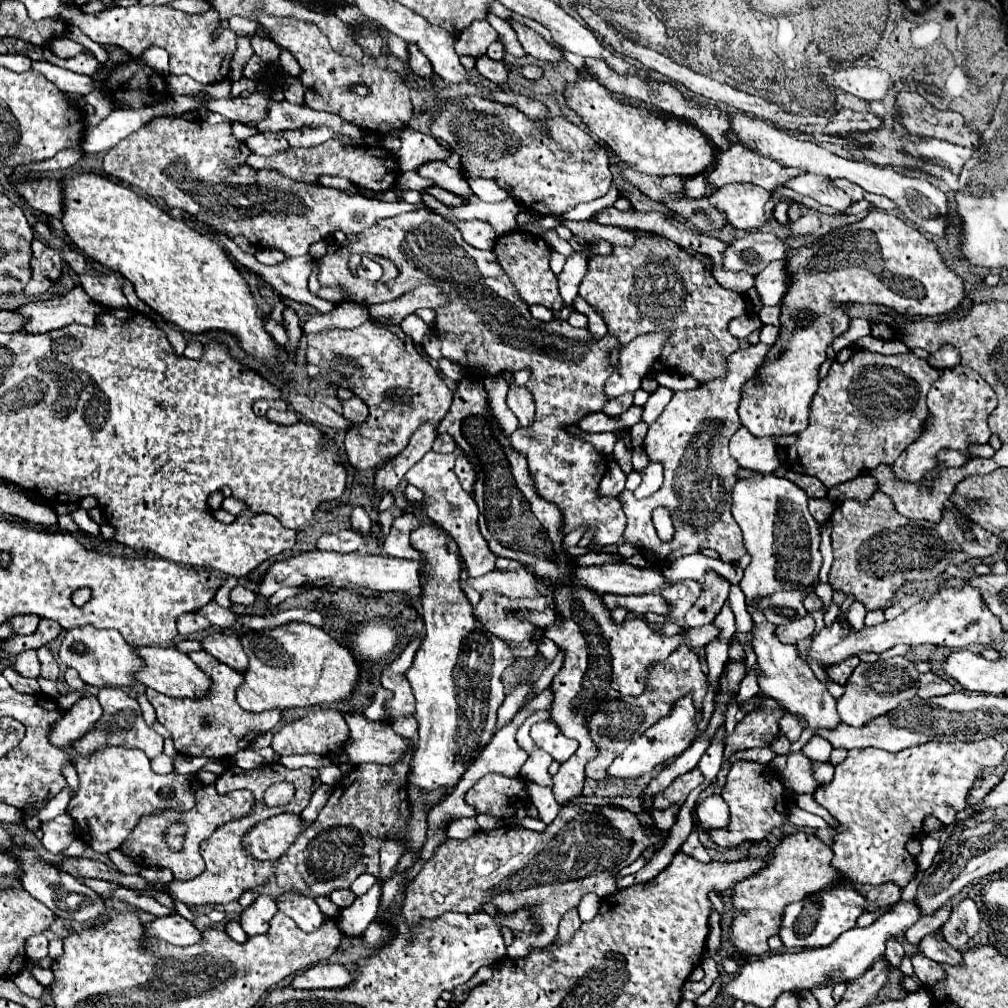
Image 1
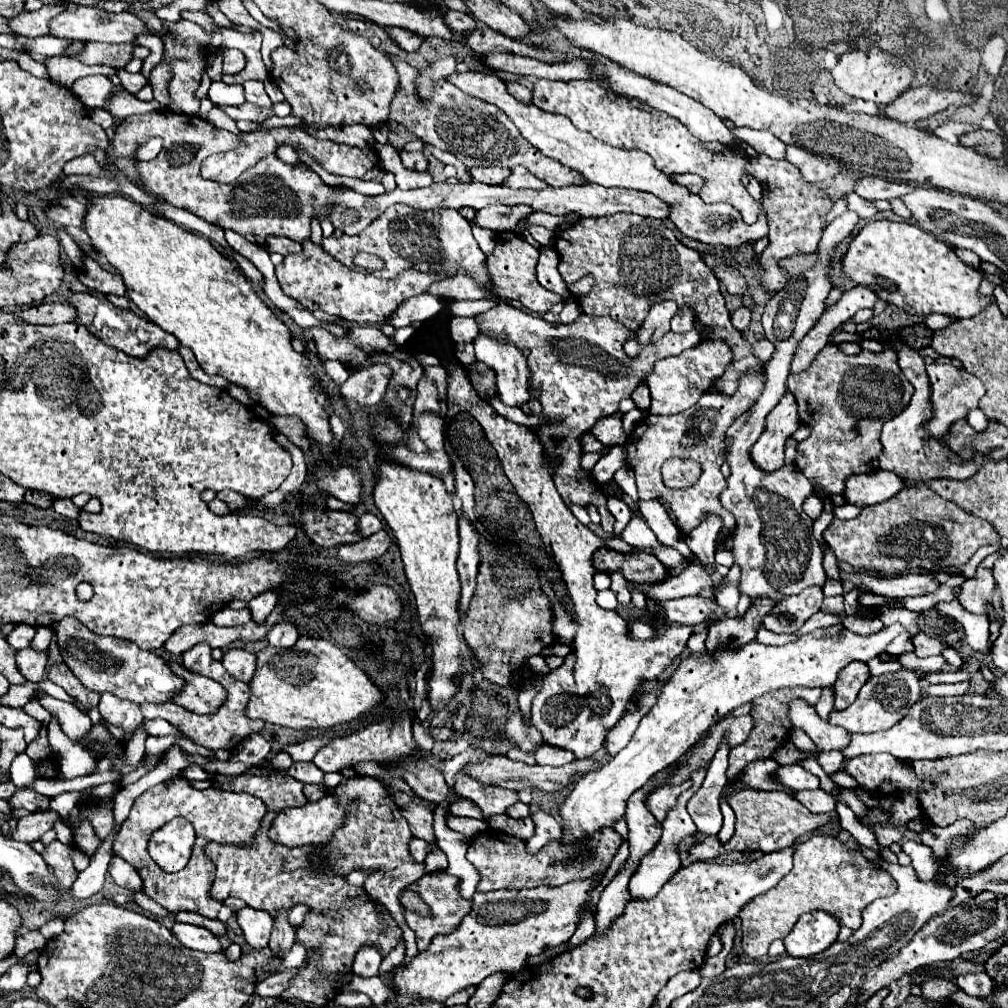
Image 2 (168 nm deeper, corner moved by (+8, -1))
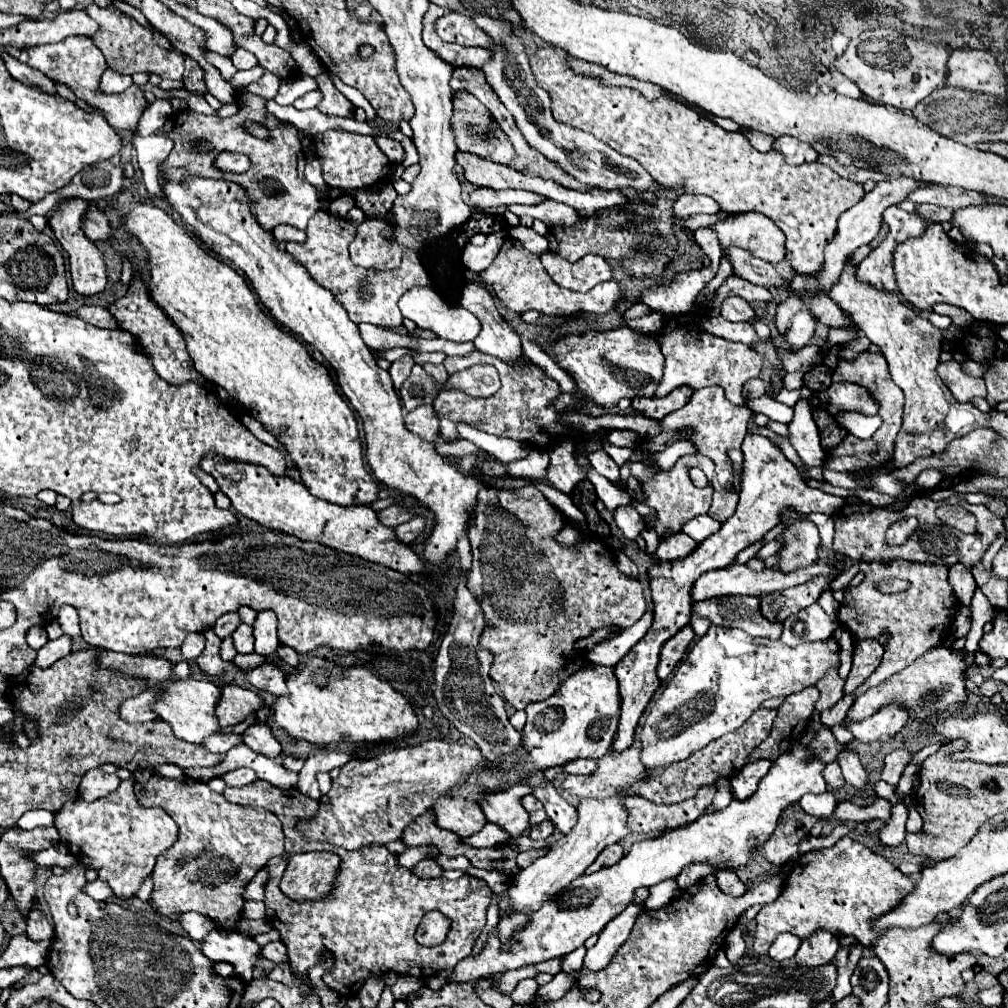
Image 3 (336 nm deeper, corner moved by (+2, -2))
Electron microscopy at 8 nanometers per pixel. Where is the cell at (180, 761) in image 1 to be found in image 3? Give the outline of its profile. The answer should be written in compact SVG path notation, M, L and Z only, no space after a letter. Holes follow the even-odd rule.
M93 768L93 770L85 772L85 776L81 778L79 798L85 802L99 800L99 798L111 794L113 790L117 790L119 784L121 784L121 780L117 778L117 774L105 774L103 770Z

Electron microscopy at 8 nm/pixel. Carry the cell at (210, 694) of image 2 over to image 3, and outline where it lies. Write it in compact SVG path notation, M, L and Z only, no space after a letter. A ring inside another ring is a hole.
M229 684L229 686L221 686L221 692L223 694L217 704L217 718L219 718L221 728L235 726L237 722L243 722L245 718L249 718L249 714L265 706L263 698L247 688Z

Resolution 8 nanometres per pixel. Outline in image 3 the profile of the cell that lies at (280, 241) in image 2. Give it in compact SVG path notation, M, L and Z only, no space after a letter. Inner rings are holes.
M275 226L273 228L273 236L277 242L303 242L305 240L305 232L295 228L295 226Z

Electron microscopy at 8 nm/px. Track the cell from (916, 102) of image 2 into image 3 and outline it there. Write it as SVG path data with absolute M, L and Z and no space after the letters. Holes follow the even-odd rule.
M955 48L949 58L947 86L959 86L967 90L989 92L1005 96L1007 78L997 58L991 52L975 48Z

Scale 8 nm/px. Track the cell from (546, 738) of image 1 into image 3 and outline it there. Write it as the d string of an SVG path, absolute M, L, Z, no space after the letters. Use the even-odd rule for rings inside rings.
M573 760L573 762L565 764L563 770L565 770L567 774L589 776L589 774L593 774L593 770L597 770L597 760Z

